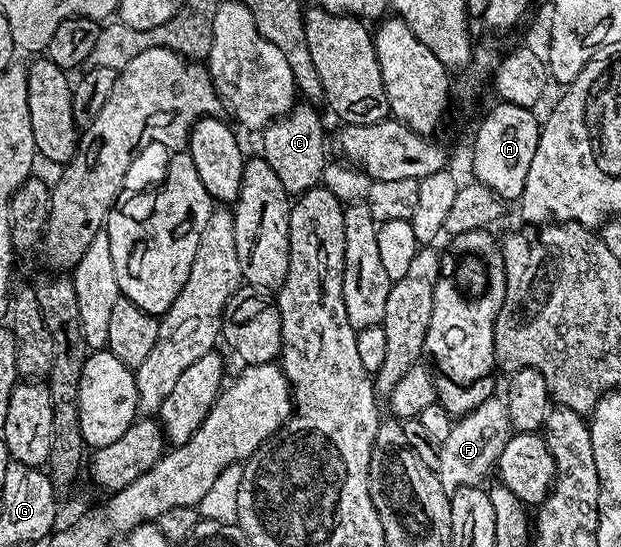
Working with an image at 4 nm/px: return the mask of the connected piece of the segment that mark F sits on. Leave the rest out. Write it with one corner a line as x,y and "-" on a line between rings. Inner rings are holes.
496,395
487,397
478,407
453,420
450,436
447,437
446,443
438,447
440,458
434,461
434,472
449,495
458,489
483,486
488,472
490,474
493,472
502,447
506,447
513,428
508,418
508,402
501,398
499,401
498,397

